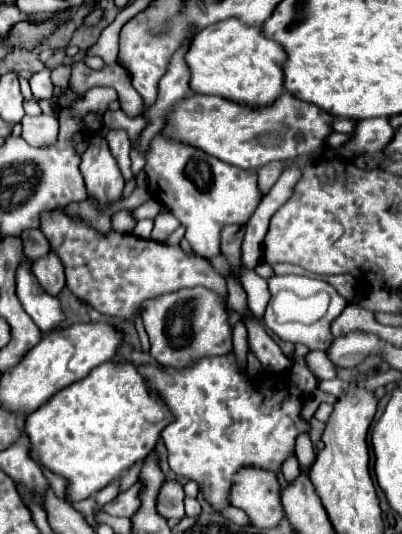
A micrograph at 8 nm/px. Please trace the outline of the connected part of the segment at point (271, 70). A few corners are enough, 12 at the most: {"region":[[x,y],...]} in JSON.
{"region":[[230,17],[198,31],[196,93],[250,107],[284,89],[286,51]]}

